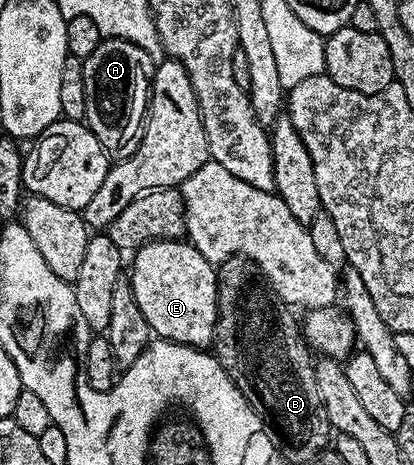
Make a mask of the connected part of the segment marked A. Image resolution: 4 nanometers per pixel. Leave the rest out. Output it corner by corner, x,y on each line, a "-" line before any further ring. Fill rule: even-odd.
109,36
101,39
98,50
84,59
86,114
83,123
102,142
113,161
125,160
138,150
140,135
148,114
148,96
152,93
154,57
142,46

